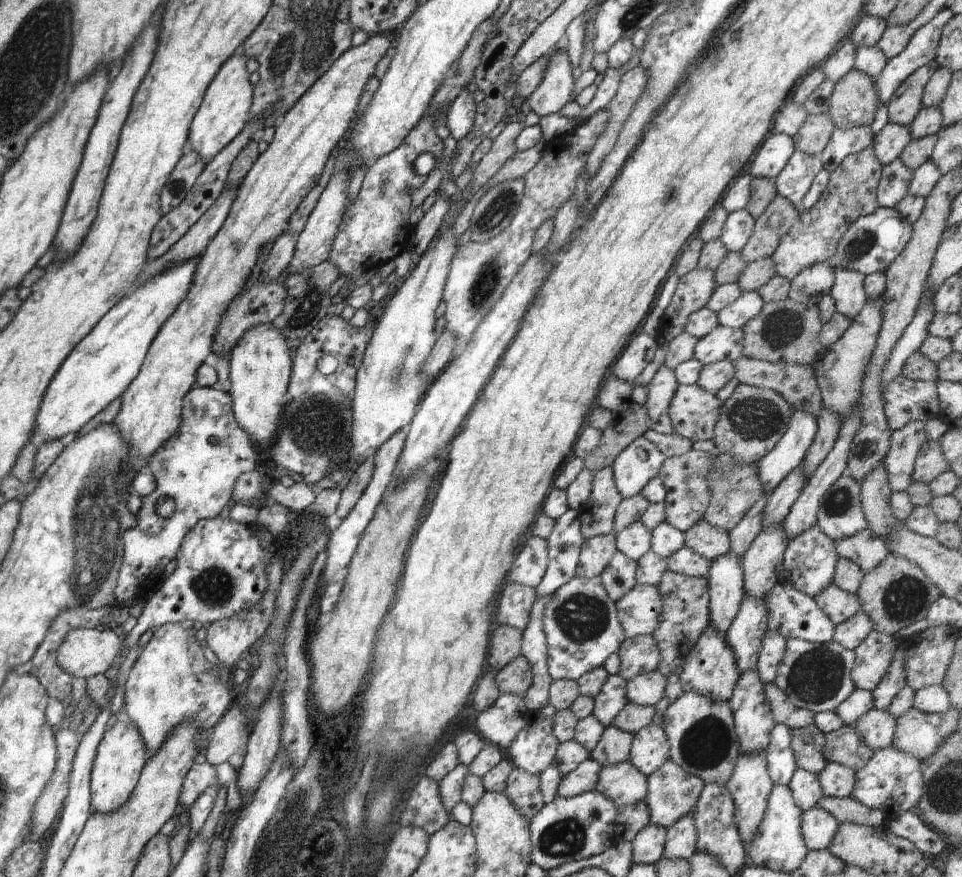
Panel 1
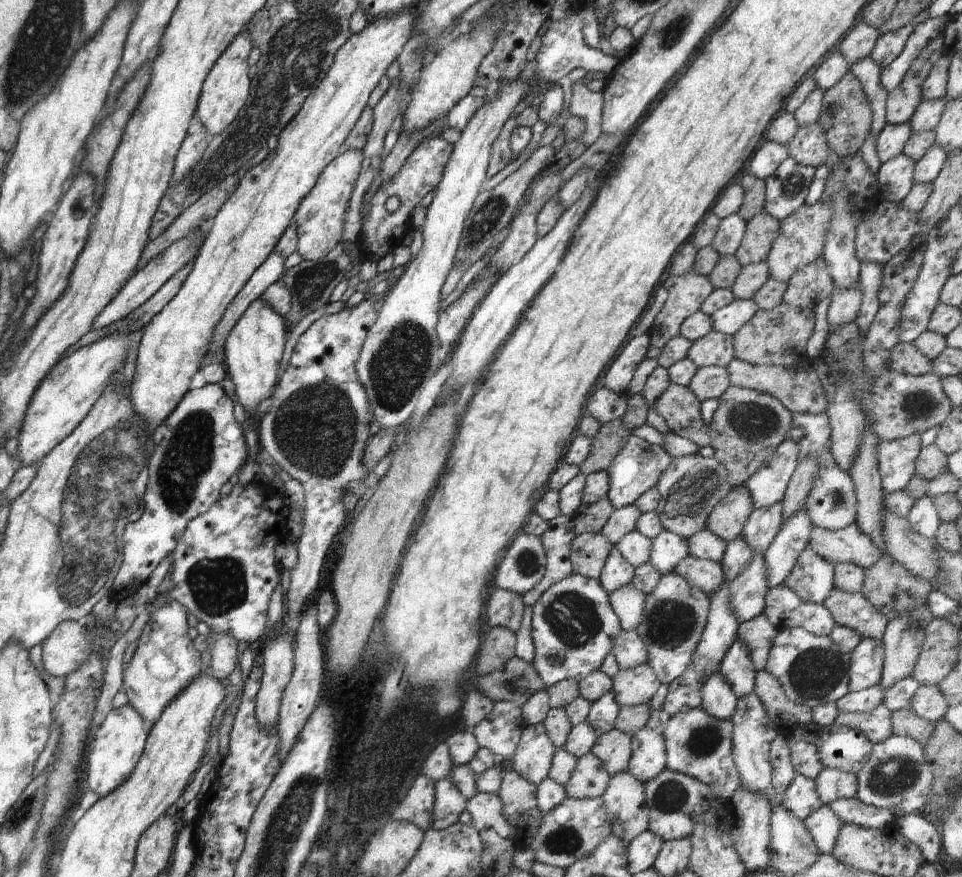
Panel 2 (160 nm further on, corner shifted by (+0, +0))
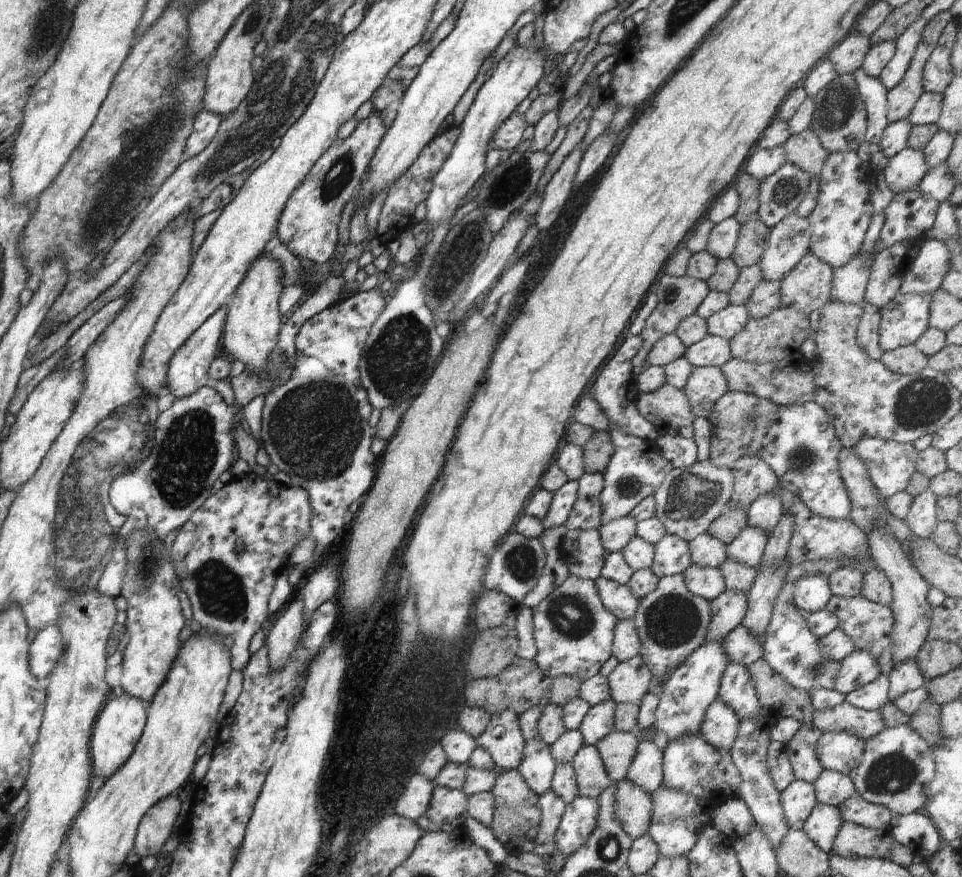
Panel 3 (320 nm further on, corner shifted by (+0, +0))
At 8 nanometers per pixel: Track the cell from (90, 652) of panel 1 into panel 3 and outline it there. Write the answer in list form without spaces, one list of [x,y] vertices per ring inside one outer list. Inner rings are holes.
[[[57,623],[48,625],[44,630],[39,630],[34,642],[30,644],[30,656],[28,656],[30,672],[39,680],[50,676],[58,658],[62,658],[64,649],[62,630],[58,628]]]

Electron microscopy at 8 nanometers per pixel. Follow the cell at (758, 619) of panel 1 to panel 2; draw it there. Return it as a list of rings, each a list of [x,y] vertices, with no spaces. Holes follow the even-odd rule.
[[[742,638],[734,640],[726,652],[726,657],[722,660],[719,670],[720,674],[724,674],[724,680],[728,682],[728,686],[732,686],[732,692],[736,694],[737,698],[748,696],[754,692],[757,672]]]

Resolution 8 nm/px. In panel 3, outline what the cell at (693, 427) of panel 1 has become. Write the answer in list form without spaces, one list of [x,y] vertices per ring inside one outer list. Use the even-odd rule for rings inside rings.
[[[666,383],[654,392],[639,393],[637,408],[659,435],[682,436],[693,440],[696,417],[682,390]]]

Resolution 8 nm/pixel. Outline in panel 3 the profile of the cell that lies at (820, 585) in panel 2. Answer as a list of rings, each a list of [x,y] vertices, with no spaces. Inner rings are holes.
[[[806,574],[794,582],[794,598],[797,609],[817,612],[826,609],[833,596],[828,586],[828,576],[824,574]]]

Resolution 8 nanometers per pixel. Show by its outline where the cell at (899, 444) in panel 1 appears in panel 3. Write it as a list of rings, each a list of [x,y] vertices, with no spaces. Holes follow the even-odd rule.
[[[866,438],[853,448],[854,454],[864,462],[870,481],[884,500],[905,491],[916,471],[919,454],[912,443]]]

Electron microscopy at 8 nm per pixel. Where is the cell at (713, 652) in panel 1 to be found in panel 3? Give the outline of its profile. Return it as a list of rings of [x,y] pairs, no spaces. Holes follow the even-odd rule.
[[[714,698],[714,702],[706,708],[703,720],[700,730],[706,742],[718,750],[730,750],[739,724],[734,710],[720,698]]]

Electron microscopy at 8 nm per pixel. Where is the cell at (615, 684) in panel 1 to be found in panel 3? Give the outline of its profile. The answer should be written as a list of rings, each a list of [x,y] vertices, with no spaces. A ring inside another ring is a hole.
[[[606,700],[590,708],[580,728],[577,729],[582,732],[586,745],[594,746],[598,740],[602,740],[614,730],[616,706],[615,701]]]

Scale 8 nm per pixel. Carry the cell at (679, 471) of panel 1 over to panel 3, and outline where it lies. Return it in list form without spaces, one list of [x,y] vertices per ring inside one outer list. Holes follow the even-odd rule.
[[[709,461],[697,462],[691,468],[672,469],[653,495],[655,516],[662,522],[667,535],[678,536],[688,543],[707,533],[710,524],[727,509],[733,482],[730,469],[713,466]]]

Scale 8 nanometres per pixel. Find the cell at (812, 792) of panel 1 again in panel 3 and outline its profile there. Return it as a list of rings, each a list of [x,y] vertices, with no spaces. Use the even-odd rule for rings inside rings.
[[[795,779],[790,786],[788,786],[782,793],[780,803],[789,828],[796,828],[796,830],[803,830],[806,820],[817,806],[816,790],[810,782]]]

